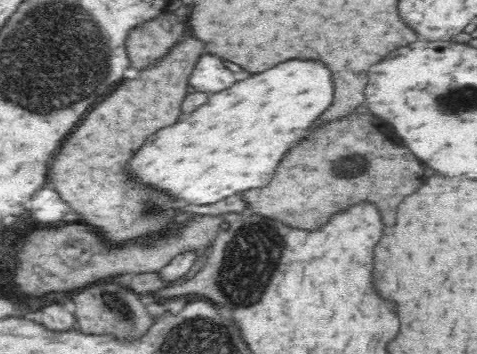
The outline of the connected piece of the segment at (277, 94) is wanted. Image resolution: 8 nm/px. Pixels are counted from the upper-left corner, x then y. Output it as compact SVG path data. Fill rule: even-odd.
M286 59L262 73L254 73L250 77L246 77L244 81L235 81L230 84L226 89L211 93L207 97L206 103L203 103L198 109L190 113L184 113L178 120L178 123L156 131L144 145L142 151L138 151L138 159L134 159L134 171L138 171L138 175L142 175L142 179L146 179L148 183L154 183L158 187L166 187L168 191L174 191L174 195L178 195L180 199L188 199L189 204L212 204L218 203L220 199L231 196L239 195L244 189L256 189L264 187L268 184L266 179L270 179L277 171L278 163L282 161L282 155L294 147L294 143L298 143L302 137L308 135L310 129L316 127L316 121L320 119L320 115L324 111L328 111L328 107L332 105L334 99L334 77L332 71L318 59Z

